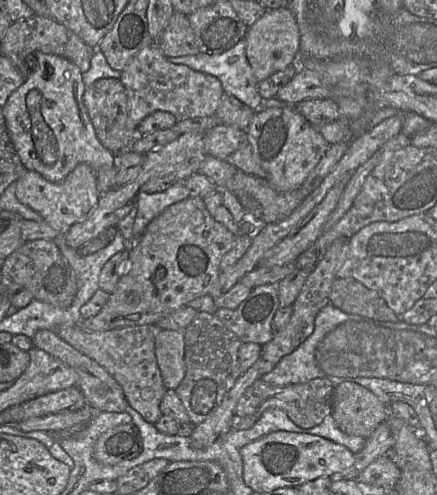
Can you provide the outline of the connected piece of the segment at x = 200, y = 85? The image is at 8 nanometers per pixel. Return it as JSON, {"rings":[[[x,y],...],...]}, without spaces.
{"rings":[[[157,44],[139,51],[121,71],[128,101],[129,127],[137,130],[142,120],[156,111],[173,114],[177,121],[215,115],[224,89],[218,78],[168,60]]]}

